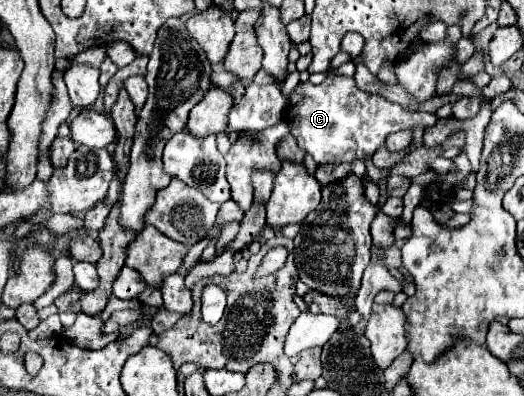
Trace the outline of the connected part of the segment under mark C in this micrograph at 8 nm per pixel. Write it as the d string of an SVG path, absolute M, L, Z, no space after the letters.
M330 76L322 84L300 82L288 98L286 118L290 124L290 134L296 138L298 146L316 160L316 164L366 158L384 144L388 134L412 128L416 124L430 128L438 122L434 114L408 112L400 104L388 102L380 94L362 92L356 88L354 80L346 76Z

